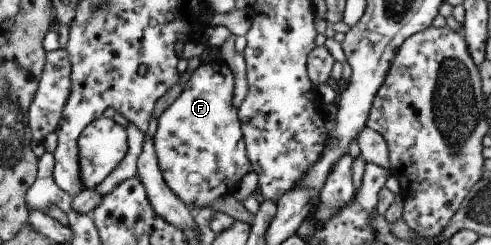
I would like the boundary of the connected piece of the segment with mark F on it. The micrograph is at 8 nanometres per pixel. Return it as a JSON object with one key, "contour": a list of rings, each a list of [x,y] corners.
{"contour":[[[220,59],[200,62],[181,93],[156,119],[152,142],[167,187],[187,206],[201,208],[222,195],[233,196],[240,179],[251,171],[233,106],[233,74]]]}

